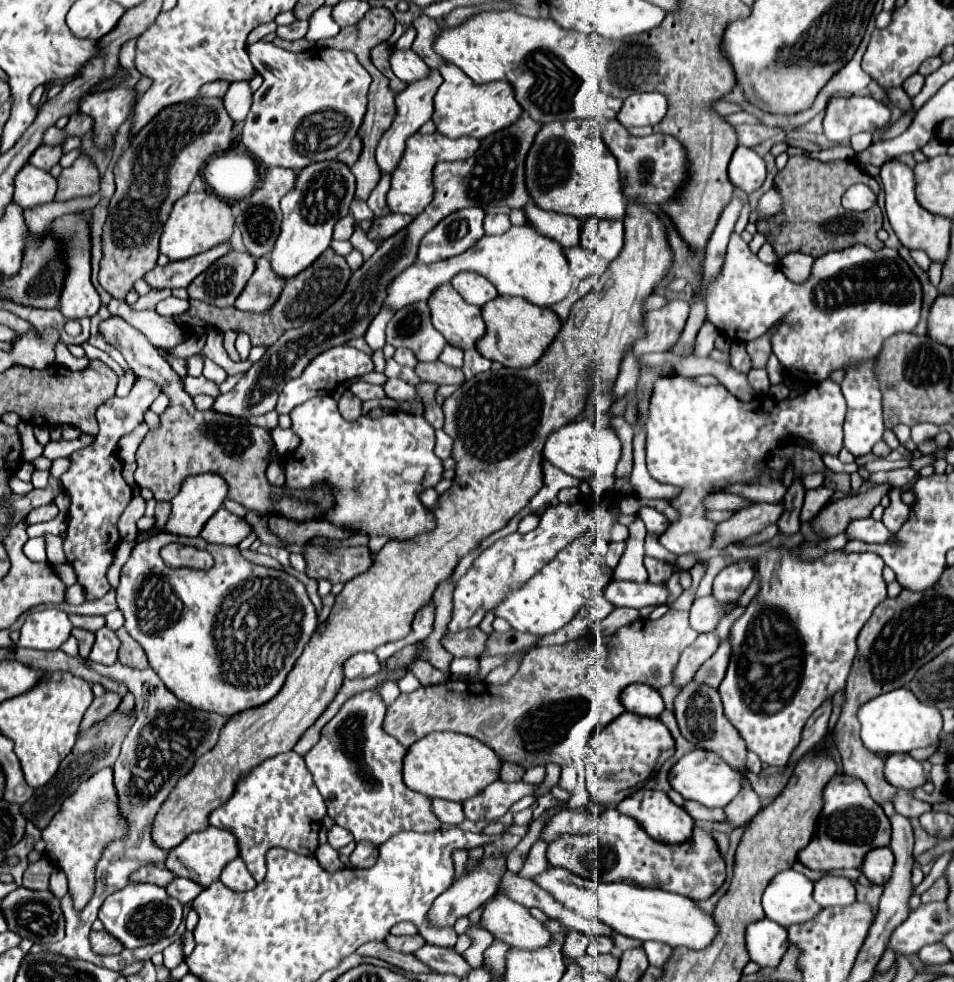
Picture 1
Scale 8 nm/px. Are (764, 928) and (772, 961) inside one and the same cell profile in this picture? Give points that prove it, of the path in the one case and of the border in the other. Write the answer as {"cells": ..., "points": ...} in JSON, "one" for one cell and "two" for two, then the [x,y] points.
{"cells":"one","points":[[761,954]]}

